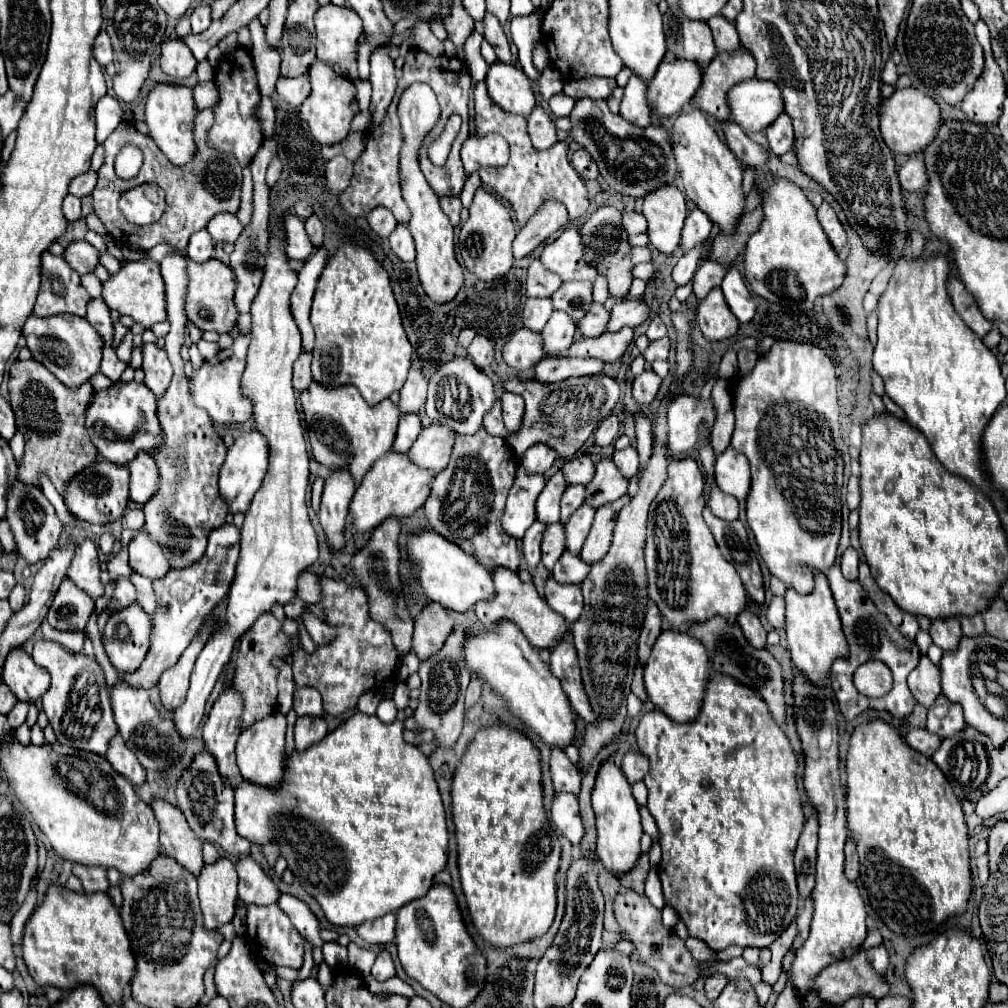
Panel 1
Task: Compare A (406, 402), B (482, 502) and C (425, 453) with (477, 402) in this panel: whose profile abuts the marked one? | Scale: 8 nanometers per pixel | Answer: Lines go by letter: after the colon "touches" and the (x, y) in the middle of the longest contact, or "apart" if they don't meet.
A: touches (426, 392)
B: touches (471, 433)
C: touches (448, 426)

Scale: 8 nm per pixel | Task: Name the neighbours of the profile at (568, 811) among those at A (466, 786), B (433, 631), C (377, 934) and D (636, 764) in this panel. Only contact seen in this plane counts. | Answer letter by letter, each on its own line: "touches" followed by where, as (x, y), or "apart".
A: touches (554, 826)
B: apart
C: apart
D: apart

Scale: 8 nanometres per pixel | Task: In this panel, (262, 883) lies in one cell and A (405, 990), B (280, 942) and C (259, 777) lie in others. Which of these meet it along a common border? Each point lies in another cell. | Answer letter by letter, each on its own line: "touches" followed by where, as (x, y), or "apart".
A: apart
B: touches (261, 905)
C: apart

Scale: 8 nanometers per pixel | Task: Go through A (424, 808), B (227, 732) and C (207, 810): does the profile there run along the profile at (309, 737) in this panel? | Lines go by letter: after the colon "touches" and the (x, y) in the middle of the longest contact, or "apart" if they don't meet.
A: touches (311, 745)
B: apart
C: apart

